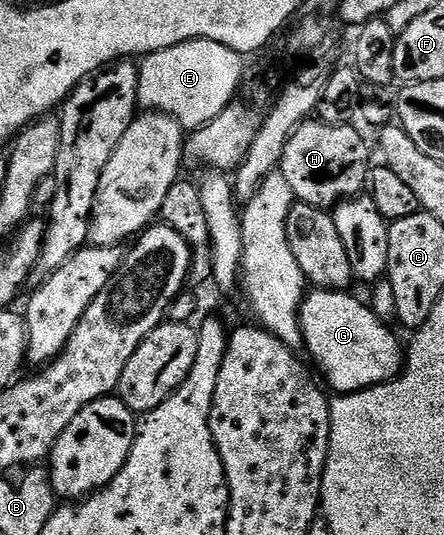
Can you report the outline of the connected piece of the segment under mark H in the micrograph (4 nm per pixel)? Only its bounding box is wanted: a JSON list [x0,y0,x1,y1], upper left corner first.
[279,117,371,209]

